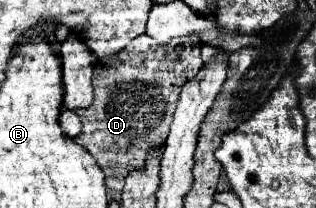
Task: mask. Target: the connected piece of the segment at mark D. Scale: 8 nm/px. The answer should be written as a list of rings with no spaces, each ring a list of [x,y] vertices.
[[[144,33],[131,40],[131,42],[122,49],[123,51],[119,51],[118,53],[115,53],[115,55],[104,57],[97,61],[95,71],[93,71],[95,99],[93,99],[91,107],[87,107],[87,109],[77,109],[77,111],[75,111],[75,113],[79,115],[79,119],[81,119],[81,123],[83,123],[83,133],[75,139],[75,143],[79,143],[81,147],[85,147],[85,149],[93,155],[93,159],[97,161],[97,165],[103,169],[103,173],[105,173],[105,177],[107,177],[107,187],[109,187],[109,189],[113,189],[113,191],[121,191],[123,185],[125,185],[125,177],[129,175],[129,171],[135,171],[137,167],[145,167],[145,159],[147,159],[149,151],[151,151],[153,147],[161,147],[161,145],[165,143],[165,139],[167,139],[167,135],[169,135],[169,125],[171,125],[171,119],[173,119],[173,111],[175,111],[175,105],[177,105],[177,99],[179,99],[179,91],[181,91],[181,87],[183,87],[189,79],[193,79],[193,77],[197,75],[197,71],[203,67],[203,65],[171,65],[173,59],[151,59],[151,53],[155,55],[155,51],[157,51],[159,47],[181,47],[181,49],[189,49],[191,45],[195,45],[195,47],[200,46],[201,52],[200,39],[196,35],[175,38],[170,40],[169,43],[157,43],[157,41],[151,37],[147,37]]]

